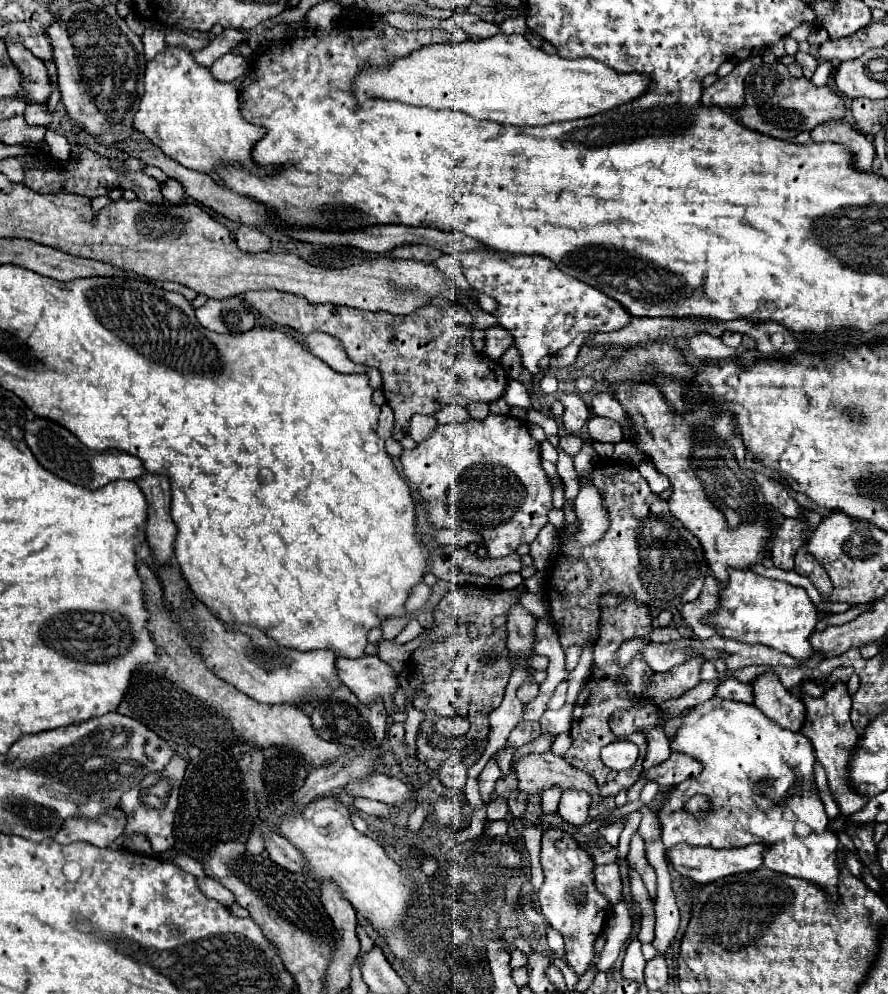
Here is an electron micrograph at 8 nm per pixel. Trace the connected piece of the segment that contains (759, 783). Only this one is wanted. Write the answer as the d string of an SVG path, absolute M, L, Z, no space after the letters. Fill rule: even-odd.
M719 696L709 698L707 702L701 702L687 712L683 712L683 724L677 728L675 736L669 740L671 752L685 752L691 754L699 764L703 766L701 774L697 778L685 780L667 792L667 800L659 808L659 826L661 826L661 838L665 848L673 848L681 842L691 846L709 846L709 848L729 848L729 846L745 846L747 842L767 842L769 850L765 852L765 868L783 872L787 876L803 878L809 882L819 884L831 900L837 900L837 836L827 830L827 814L823 808L823 802L819 798L819 792L815 790L813 782L813 764L815 764L815 752L811 748L811 742L801 732L787 732L785 728L779 728L773 720L767 720L759 708L745 702L735 700L723 700ZM801 776L801 796L785 798L787 790L793 782ZM705 794L711 800L711 810L701 816L693 818L685 810L685 802L695 796Z

